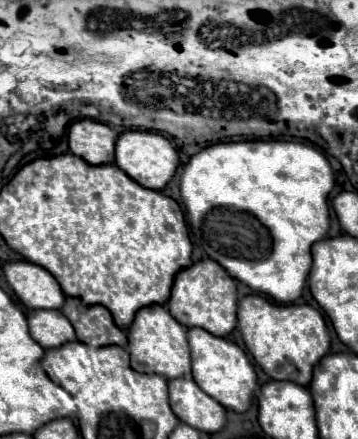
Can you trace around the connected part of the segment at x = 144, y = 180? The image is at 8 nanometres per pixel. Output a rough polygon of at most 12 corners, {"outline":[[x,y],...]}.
{"outline":[[128,130],[116,140],[116,166],[162,190],[178,150],[158,132]]}

